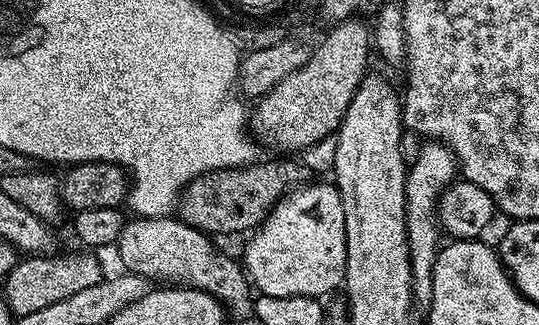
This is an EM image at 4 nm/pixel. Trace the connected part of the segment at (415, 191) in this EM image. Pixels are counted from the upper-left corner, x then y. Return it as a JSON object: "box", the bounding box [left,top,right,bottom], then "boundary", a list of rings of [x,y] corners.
{"box":[405,141,459,307],"boundary":[[[427,141],[421,146],[419,157],[406,172],[405,226],[408,231],[408,253],[412,269],[412,295],[422,307],[432,304],[434,295],[434,265],[441,247],[441,225],[437,204],[442,194],[456,180],[459,171],[457,159],[441,142]]]}

